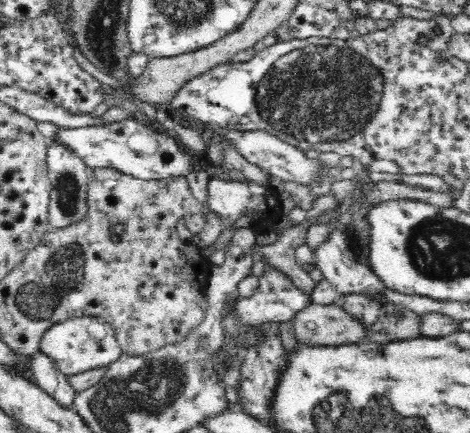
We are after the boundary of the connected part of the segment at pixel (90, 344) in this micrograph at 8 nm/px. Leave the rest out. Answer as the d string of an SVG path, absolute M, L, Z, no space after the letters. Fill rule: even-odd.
M103 318L68 319L49 329L41 343L40 349L54 359L65 377L94 369L107 369L121 357L123 352L113 328Z

